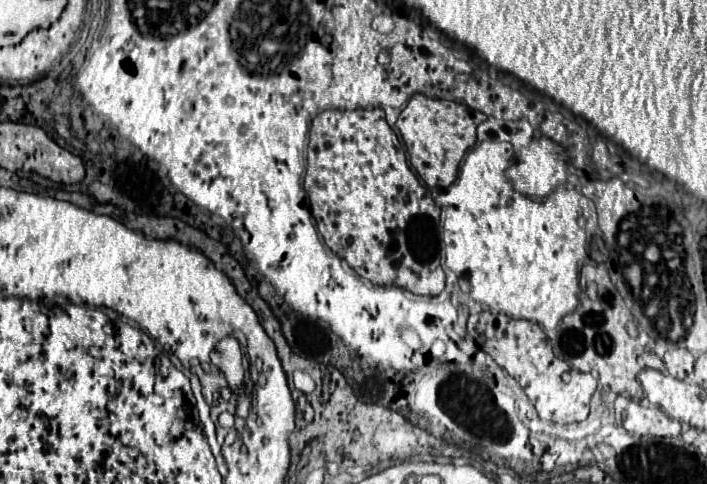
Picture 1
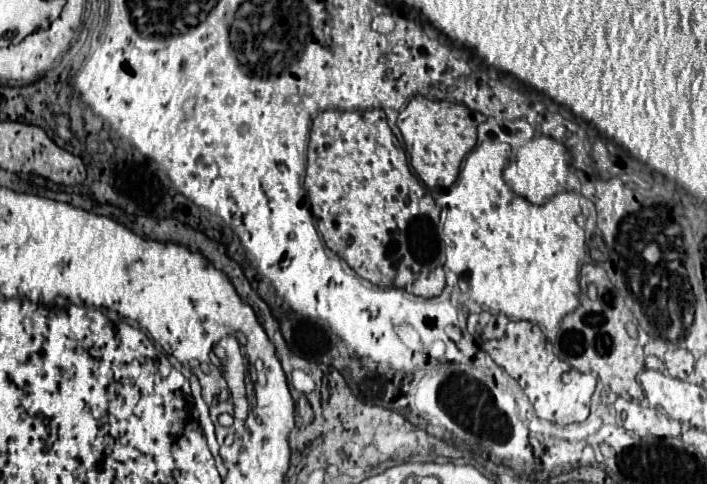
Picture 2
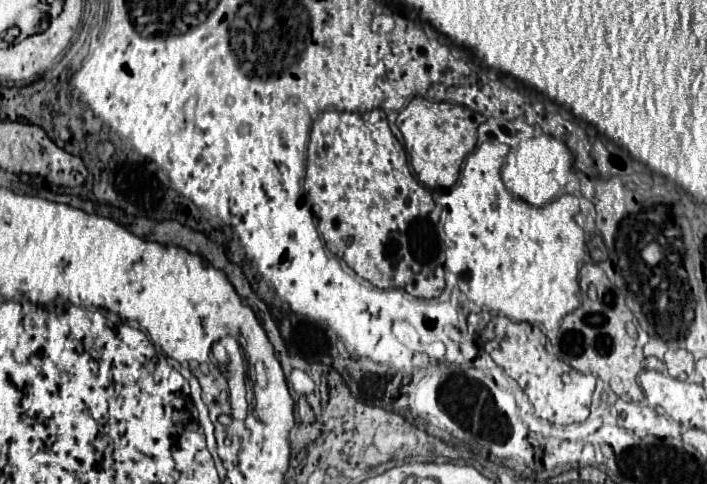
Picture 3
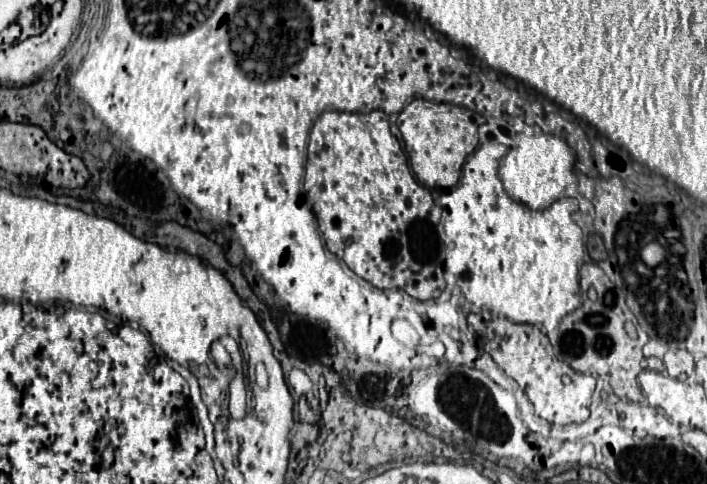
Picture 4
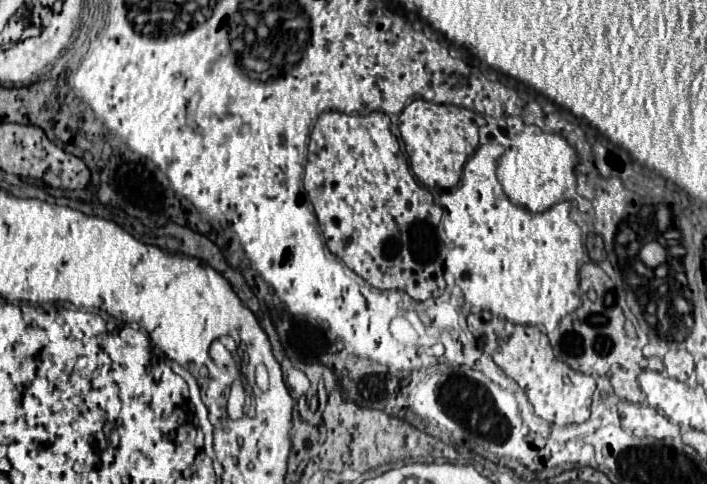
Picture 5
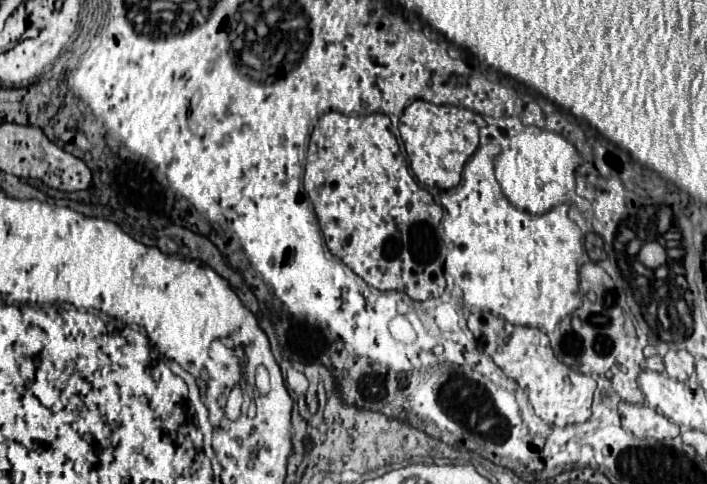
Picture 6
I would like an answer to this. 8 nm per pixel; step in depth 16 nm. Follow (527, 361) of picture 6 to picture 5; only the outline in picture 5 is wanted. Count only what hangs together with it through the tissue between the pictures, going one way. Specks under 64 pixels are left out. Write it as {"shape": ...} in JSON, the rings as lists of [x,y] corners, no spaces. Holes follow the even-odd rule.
{"shape":[[[490,312],[470,314],[468,328],[472,330],[478,346],[492,356],[492,360],[518,382],[518,386],[526,392],[534,412],[556,426],[586,422],[590,418],[592,394],[596,388],[596,380],[582,372],[568,368],[564,362],[556,360],[550,348],[546,334],[536,326],[518,326],[510,324],[504,318],[492,316]]]}

